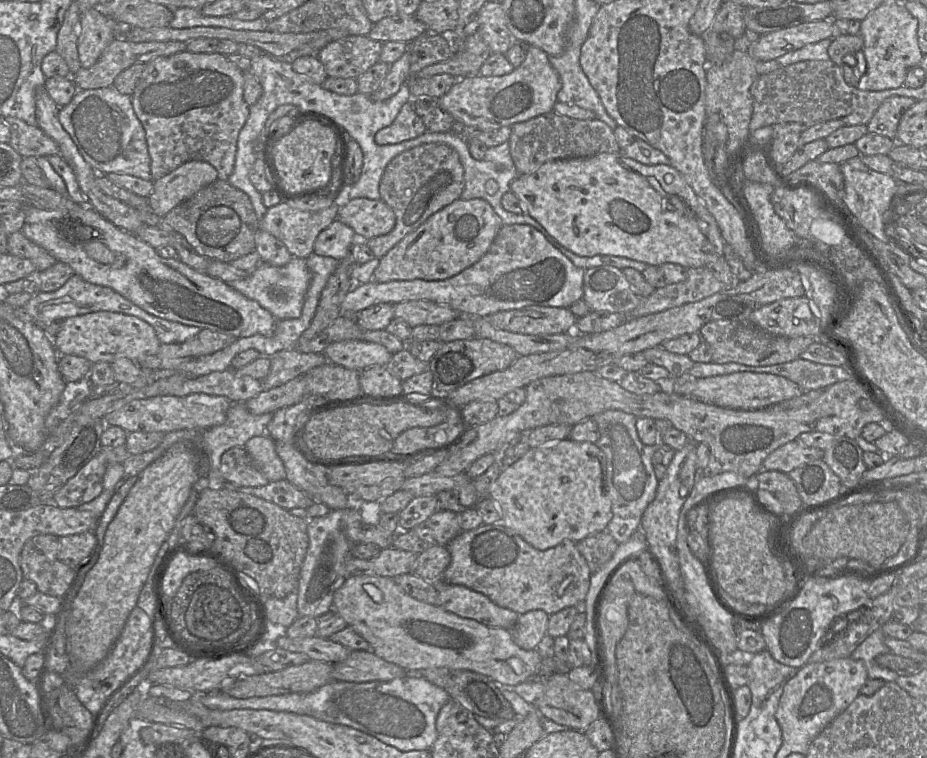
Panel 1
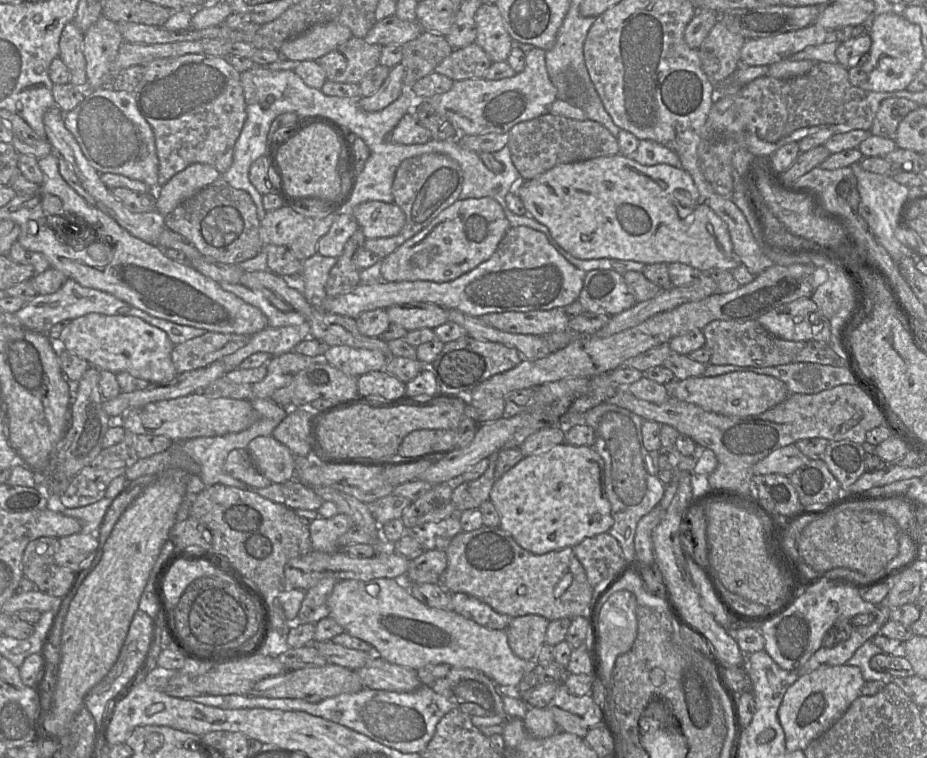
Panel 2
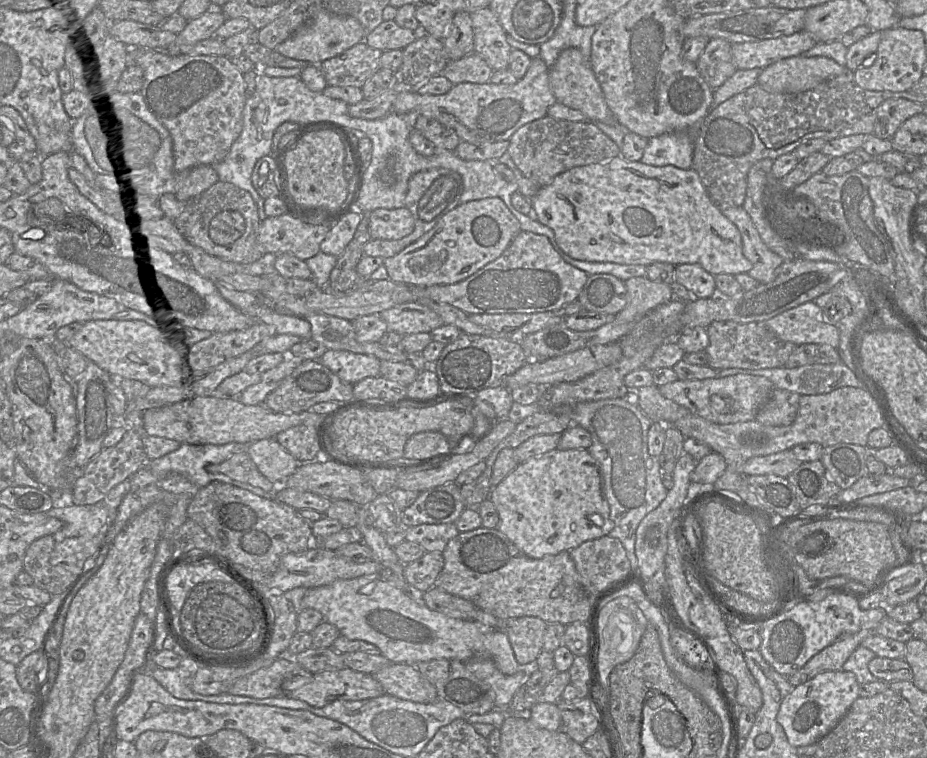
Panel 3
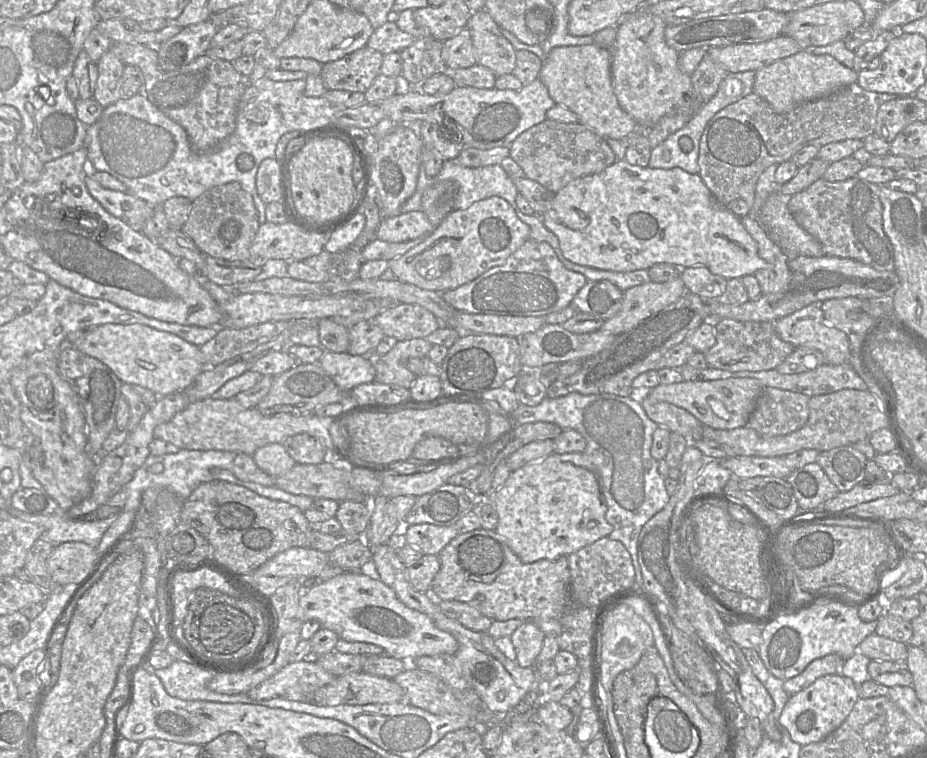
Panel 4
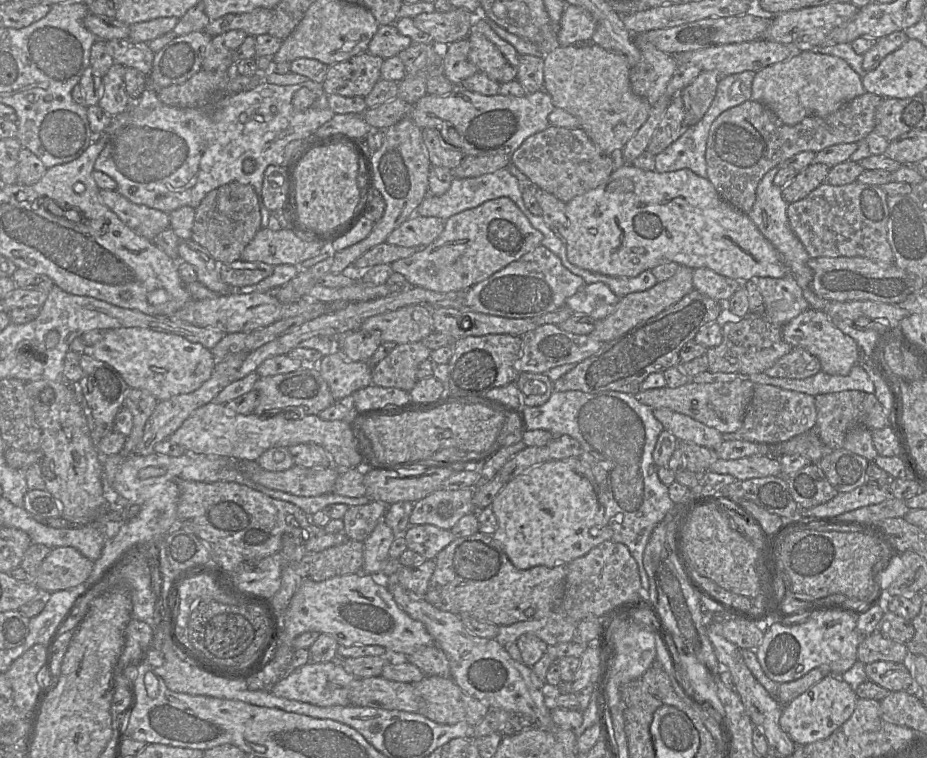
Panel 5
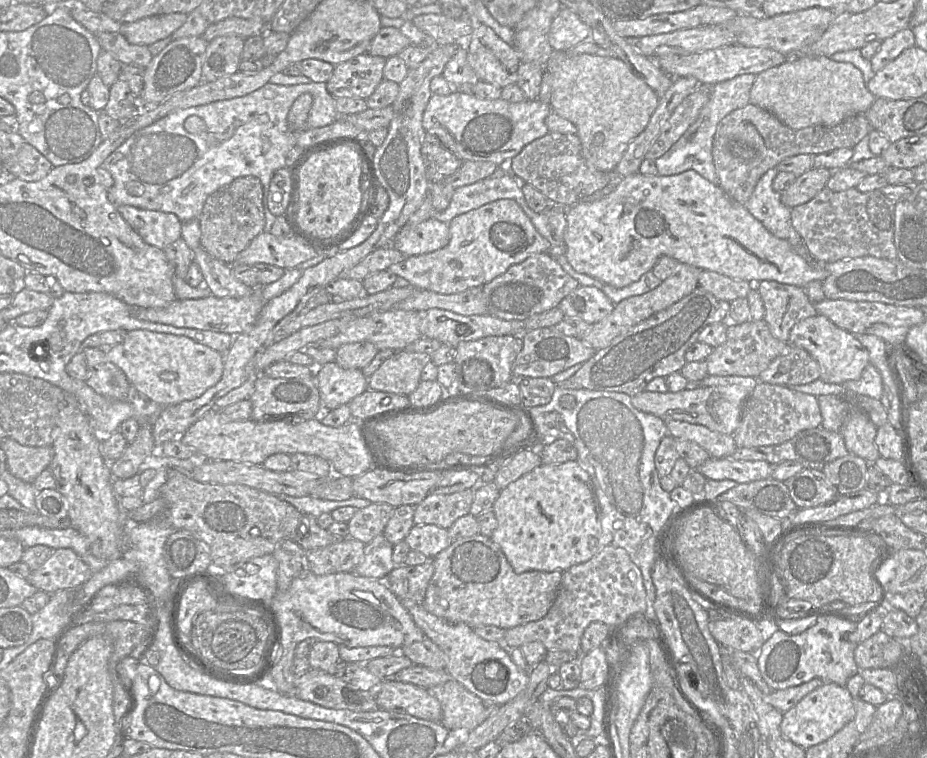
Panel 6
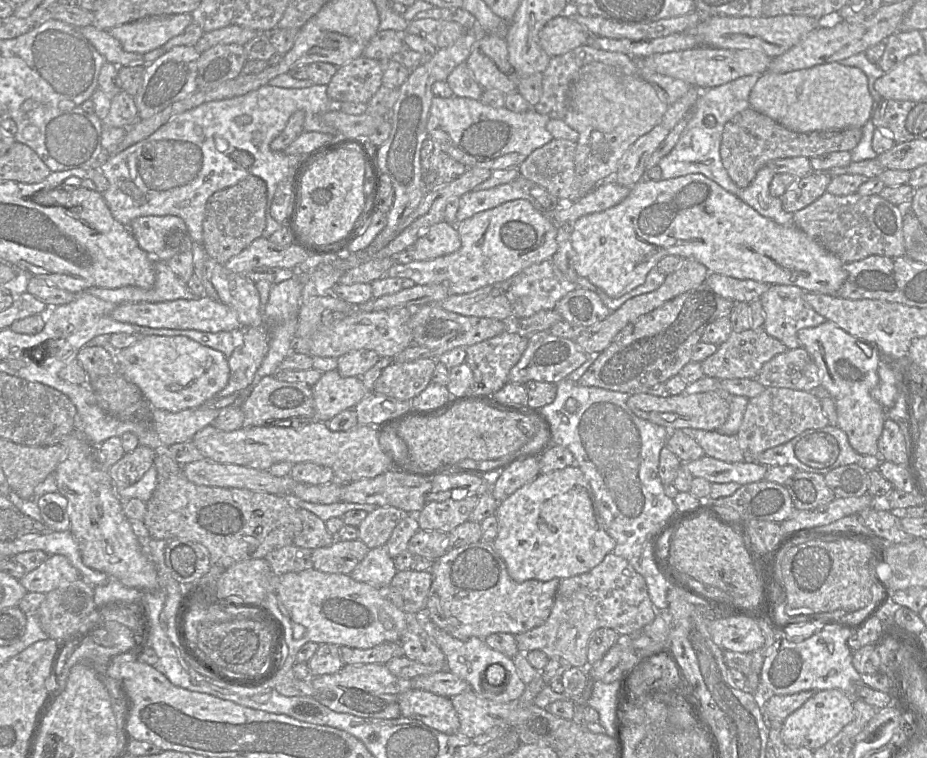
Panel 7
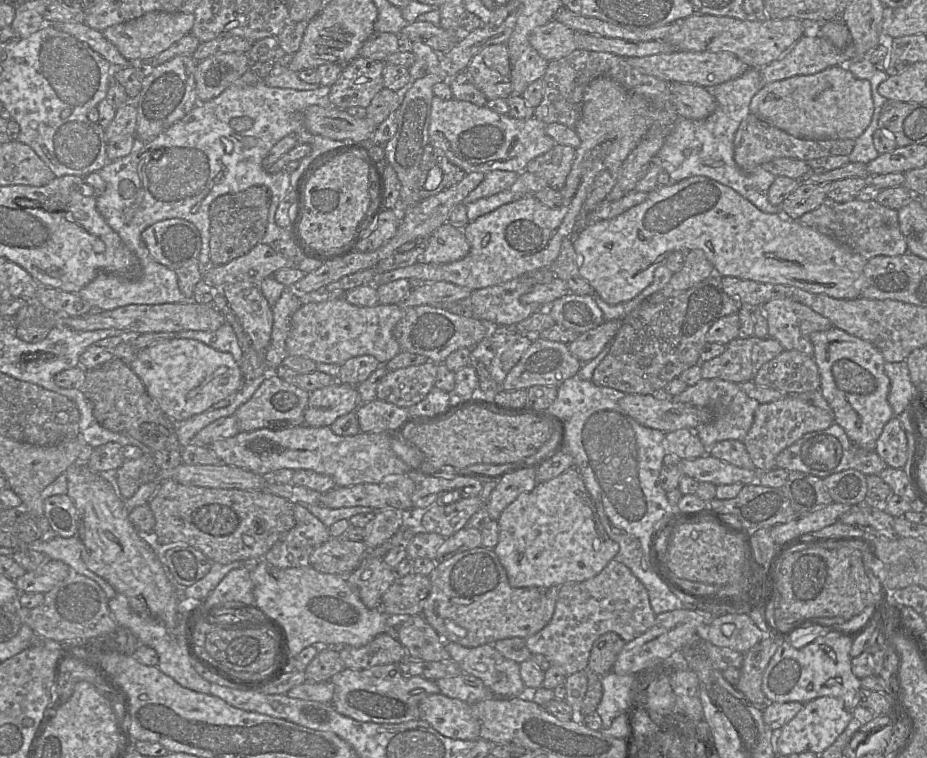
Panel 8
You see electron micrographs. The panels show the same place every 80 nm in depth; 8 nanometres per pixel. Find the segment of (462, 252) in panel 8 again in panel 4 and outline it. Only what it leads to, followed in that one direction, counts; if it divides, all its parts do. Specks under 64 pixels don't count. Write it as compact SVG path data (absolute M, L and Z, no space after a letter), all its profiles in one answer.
M409 211L383 218L377 228L376 238L386 242L405 242L429 235L433 230L422 211Z

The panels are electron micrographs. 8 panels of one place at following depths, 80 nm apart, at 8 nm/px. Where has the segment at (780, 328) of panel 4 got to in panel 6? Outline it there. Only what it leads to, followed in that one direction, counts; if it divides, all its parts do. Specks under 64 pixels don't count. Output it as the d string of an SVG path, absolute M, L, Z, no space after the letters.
M817 314L797 322L791 329L788 344L790 347L805 349L819 364L820 378L827 383L840 384L858 380L870 363L867 349L853 335L824 315Z

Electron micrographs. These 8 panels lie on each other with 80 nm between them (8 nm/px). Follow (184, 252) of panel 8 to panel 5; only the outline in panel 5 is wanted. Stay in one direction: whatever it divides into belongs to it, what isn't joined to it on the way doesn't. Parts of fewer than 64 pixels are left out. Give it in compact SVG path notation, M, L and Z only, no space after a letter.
M100 189L100 198L122 222L148 240L153 241L159 233L170 226L168 213L135 204L117 190Z

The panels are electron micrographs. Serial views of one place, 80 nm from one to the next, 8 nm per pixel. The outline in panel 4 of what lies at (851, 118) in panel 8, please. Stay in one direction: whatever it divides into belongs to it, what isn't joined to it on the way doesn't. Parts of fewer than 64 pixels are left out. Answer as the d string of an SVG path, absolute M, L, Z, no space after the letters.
M801 50L756 71L753 92L765 99L780 114L798 104L822 98L833 91L857 83L858 72L838 62L830 55L814 55Z

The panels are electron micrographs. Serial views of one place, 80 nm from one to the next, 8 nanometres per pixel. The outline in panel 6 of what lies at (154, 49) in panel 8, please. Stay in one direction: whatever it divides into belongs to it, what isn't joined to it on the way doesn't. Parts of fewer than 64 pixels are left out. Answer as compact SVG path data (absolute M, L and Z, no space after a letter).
M183 13L150 16L134 22L122 23L119 33L130 44L149 46L172 35L186 19L187 14Z

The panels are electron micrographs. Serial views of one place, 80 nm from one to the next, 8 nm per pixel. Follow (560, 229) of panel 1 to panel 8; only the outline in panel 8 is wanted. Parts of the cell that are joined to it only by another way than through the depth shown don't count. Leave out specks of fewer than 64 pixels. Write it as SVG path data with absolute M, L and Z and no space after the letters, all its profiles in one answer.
M693 176L672 185L659 185L655 190L648 193L646 200L631 207L622 214L612 219L597 221L582 227L574 235L572 245L576 256L578 256L580 276L584 278L601 299L609 305L616 305L629 301L641 293L652 283L655 270L660 265L664 265L666 258L673 252L687 252L693 249L700 249L714 266L715 273L721 276L736 277L742 280L751 280L759 283L794 286L811 293L825 294L835 299L855 299L861 296L862 273L868 261L847 246L817 232L799 221L790 219L782 211L774 214L762 212L732 188L724 186L706 176Z

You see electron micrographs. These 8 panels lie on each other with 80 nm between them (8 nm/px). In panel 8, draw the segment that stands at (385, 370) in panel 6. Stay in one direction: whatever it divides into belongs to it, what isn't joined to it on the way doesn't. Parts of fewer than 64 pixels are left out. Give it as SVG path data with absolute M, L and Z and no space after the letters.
M427 361L388 371L377 387L377 399L409 408L422 401L435 386L437 364Z

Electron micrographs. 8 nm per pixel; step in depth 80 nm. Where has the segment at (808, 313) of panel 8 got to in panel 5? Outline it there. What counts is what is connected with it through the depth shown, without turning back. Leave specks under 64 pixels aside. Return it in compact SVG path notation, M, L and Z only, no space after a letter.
M789 272L782 278L753 277L763 296L763 317L782 329L790 320L810 308L802 289Z

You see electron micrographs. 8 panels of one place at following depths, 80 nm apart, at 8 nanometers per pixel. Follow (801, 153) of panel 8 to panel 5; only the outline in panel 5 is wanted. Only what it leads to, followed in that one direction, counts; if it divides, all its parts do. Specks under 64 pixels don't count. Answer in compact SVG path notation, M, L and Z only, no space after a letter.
M865 92L842 105L833 113L824 116L810 116L796 125L787 125L765 105L752 99L721 113L712 123L706 144L705 160L707 178L719 195L744 213L749 213L756 200L756 189L762 177L775 166L803 151L815 153L836 144L853 143L865 139L875 127L875 113L883 98Z

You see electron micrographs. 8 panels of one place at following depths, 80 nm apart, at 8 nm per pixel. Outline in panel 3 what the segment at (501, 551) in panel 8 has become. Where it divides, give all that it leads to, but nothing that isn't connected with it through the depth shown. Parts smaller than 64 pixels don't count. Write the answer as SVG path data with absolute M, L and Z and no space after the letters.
M556 448L518 464L491 490L489 499L499 515L497 528L524 554L534 559L556 555L562 551L571 551L585 541L608 535L615 526L610 519L602 469L588 449Z

